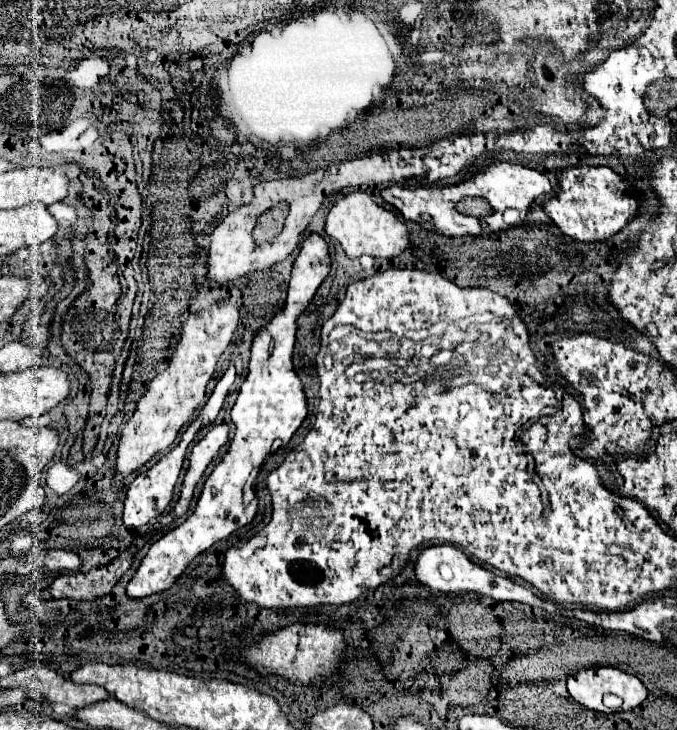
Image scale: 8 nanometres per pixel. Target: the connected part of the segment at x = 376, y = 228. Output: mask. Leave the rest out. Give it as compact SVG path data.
M355 191L345 195L343 199L339 199L333 209L327 215L327 223L325 223L325 233L329 237L333 237L335 241L339 241L347 253L347 257L355 259L361 255L371 255L371 257L397 257L401 255L411 239L409 239L409 229L403 221L399 221L395 217L395 213L379 207L377 203L373 203L371 195Z

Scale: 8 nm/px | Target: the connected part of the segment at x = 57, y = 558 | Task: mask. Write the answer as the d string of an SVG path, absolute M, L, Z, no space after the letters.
M53 549L45 555L45 567L51 571L77 571L81 567L81 559L71 551Z

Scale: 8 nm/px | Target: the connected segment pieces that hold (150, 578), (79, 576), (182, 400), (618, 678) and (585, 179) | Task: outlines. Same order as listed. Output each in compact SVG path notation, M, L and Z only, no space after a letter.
M311 233L293 263L291 281L283 311L279 311L263 329L259 329L253 337L251 345L251 361L249 375L241 385L237 401L231 409L231 417L235 423L235 437L223 455L223 459L215 465L213 473L207 477L205 487L199 495L195 511L187 517L185 523L163 535L157 543L151 545L149 553L141 561L135 577L127 585L127 595L131 599L143 599L161 591L167 591L177 583L189 563L203 551L207 551L213 543L229 537L235 529L245 527L257 515L257 501L243 509L243 485L255 465L261 465L271 451L275 439L283 439L287 443L293 433L301 427L307 417L307 397L303 393L301 379L295 373L293 365L293 347L297 333L297 319L311 303L319 285L325 281L331 269L329 247L325 241L317 241L317 233Z
M117 557L111 565L91 569L89 573L65 573L55 579L55 587L51 585L49 589L55 591L53 599L71 599L71 601L97 601L103 595L109 595L111 589L117 585L117 581L123 577L123 573L131 567L131 557Z
M209 305L187 317L187 321L181 327L179 343L169 361L169 367L147 383L147 393L137 401L133 417L125 423L121 431L117 451L117 473L113 477L115 487L119 487L125 477L129 477L147 461L151 461L159 451L171 447L181 427L191 419L193 411L199 405L203 405L205 387L213 377L219 357L231 343L237 323L239 323L237 305Z
M615 667L579 671L567 677L567 691L583 707L601 713L611 713L611 709L607 709L601 701L605 693L613 693L623 699L621 711L641 705L647 697L647 689L637 677L627 675Z
M563 167L557 173L557 179L561 191L555 197L545 199L541 205L551 221L575 241L607 241L615 233L619 233L637 213L639 199L631 195L629 183L613 173L609 167Z

